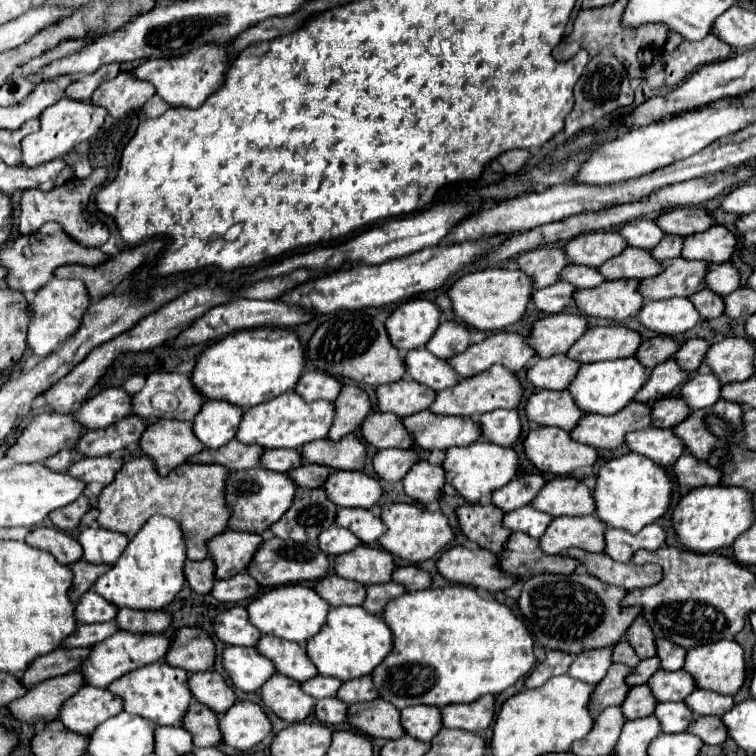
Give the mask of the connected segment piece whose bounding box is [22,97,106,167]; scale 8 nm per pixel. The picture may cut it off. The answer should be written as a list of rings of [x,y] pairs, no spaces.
[[[60,99],[52,107],[44,109],[40,115],[40,131],[28,135],[22,141],[22,165],[26,167],[36,167],[42,163],[48,163],[56,157],[62,157],[64,153],[72,151],[76,145],[90,141],[96,137],[96,133],[102,129],[106,119],[106,111],[102,107],[92,107],[86,101],[74,101],[74,99]]]

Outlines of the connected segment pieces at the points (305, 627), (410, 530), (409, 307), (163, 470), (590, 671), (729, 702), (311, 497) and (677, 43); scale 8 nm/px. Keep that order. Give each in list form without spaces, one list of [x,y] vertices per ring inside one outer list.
[[[300,583],[268,589],[268,591],[260,593],[258,597],[254,597],[248,605],[250,621],[262,633],[276,635],[280,639],[288,639],[288,641],[294,641],[300,645],[306,645],[306,641],[312,639],[322,629],[322,625],[326,623],[328,611],[330,611],[330,605],[312,587],[306,587]]]
[[[392,503],[382,507],[380,519],[388,527],[388,531],[378,539],[382,547],[392,553],[394,557],[400,557],[402,561],[408,563],[422,563],[430,557],[434,557],[438,551],[442,551],[448,543],[454,541],[454,529],[450,527],[448,517],[442,511],[430,513],[422,505],[412,505],[412,503]]]
[[[408,299],[386,321],[390,341],[400,351],[424,347],[440,325],[440,309],[428,299]]]
[[[158,419],[144,431],[140,447],[148,457],[156,461],[158,473],[168,475],[172,469],[200,453],[204,449],[204,443],[196,439],[192,421]]]
[[[602,647],[598,651],[584,651],[578,655],[570,667],[570,675],[574,679],[586,683],[600,683],[612,665],[612,647]]]
[[[696,689],[688,699],[688,705],[692,705],[694,715],[724,715],[734,707],[734,697],[732,695],[720,695],[716,691],[706,691],[706,689]]]
[[[298,489],[292,507],[270,527],[280,539],[292,539],[296,543],[318,539],[320,531],[328,529],[336,521],[338,505],[326,497],[326,489]]]
[[[670,33],[662,51],[666,85],[676,87],[686,79],[686,75],[696,71],[704,63],[722,61],[728,59],[730,55],[732,55],[732,47],[716,39],[714,35],[708,35],[696,43],[688,43],[686,39],[680,39],[680,35]]]

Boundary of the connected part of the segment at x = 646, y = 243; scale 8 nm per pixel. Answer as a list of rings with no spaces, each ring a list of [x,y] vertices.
[[[636,219],[626,223],[620,229],[620,235],[628,239],[630,247],[644,247],[644,249],[654,249],[666,235],[664,229],[656,223],[656,219]]]

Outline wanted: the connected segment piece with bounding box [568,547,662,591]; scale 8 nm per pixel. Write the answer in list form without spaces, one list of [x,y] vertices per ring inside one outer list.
[[[580,547],[568,549],[568,557],[578,559],[586,569],[586,573],[596,575],[600,581],[624,587],[628,591],[656,585],[662,579],[662,569],[654,563],[648,563],[648,565],[618,563],[604,553],[588,553]]]

